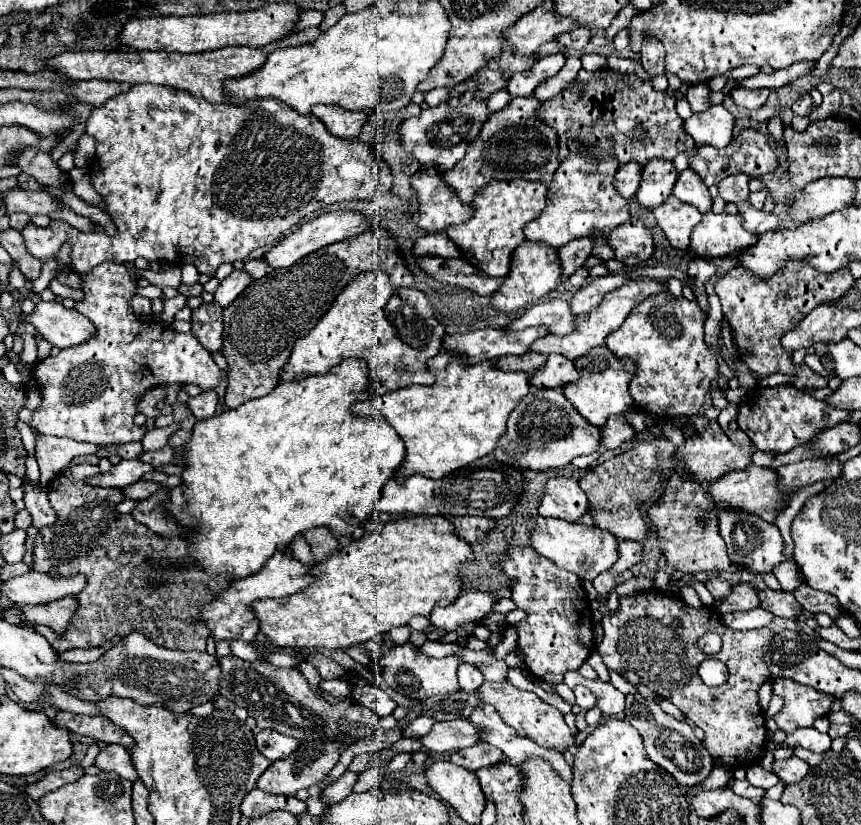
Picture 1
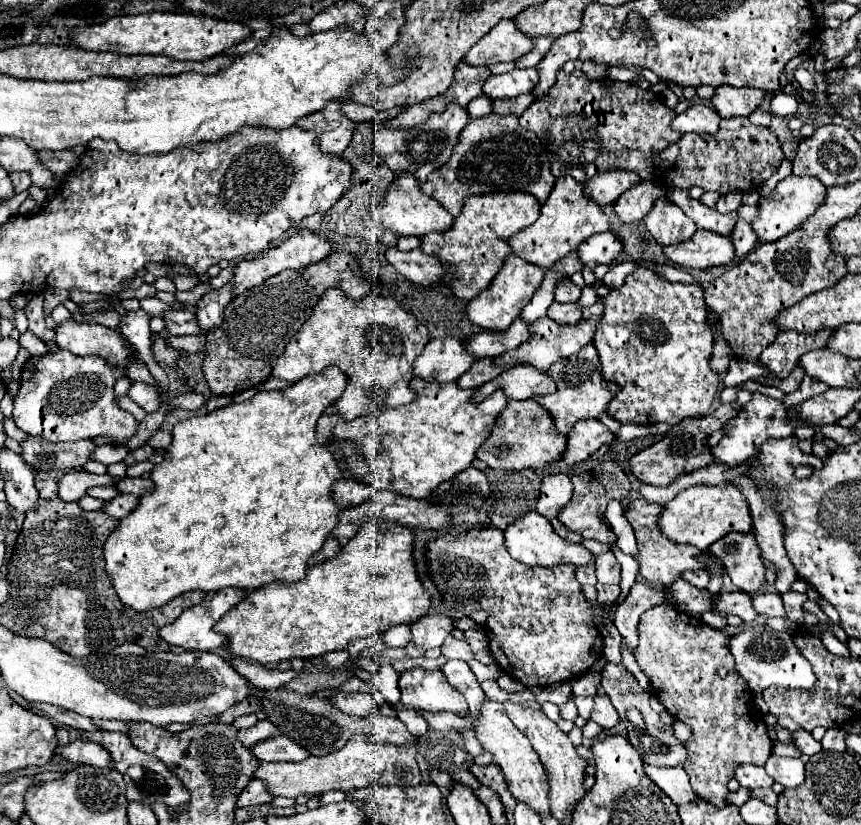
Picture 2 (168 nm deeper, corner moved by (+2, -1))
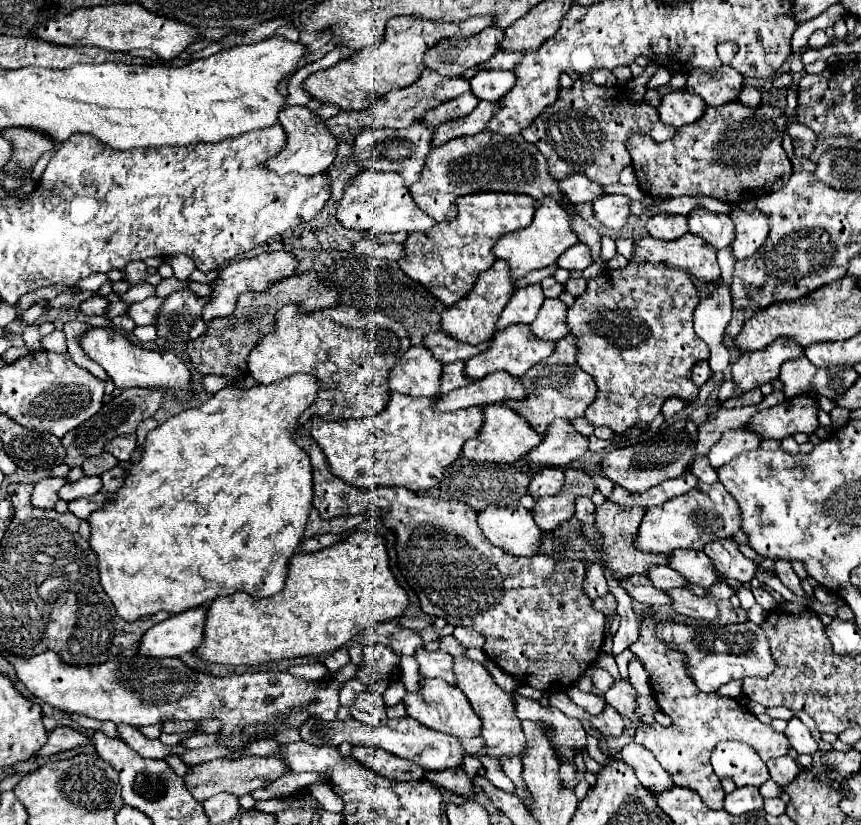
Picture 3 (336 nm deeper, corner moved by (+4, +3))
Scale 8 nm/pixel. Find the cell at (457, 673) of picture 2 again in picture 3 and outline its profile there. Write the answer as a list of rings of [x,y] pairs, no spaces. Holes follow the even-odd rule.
[[[420,648],[420,652],[416,652],[414,658],[420,666],[420,678],[442,678],[448,684],[456,682],[456,676],[452,672],[454,660],[446,652],[442,652],[442,650],[430,652],[426,648]]]

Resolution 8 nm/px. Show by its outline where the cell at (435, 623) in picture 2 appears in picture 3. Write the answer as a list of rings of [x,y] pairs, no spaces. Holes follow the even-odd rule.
[[[402,630],[390,636],[390,648],[400,656],[414,656],[416,648],[422,646],[422,638],[414,630]]]

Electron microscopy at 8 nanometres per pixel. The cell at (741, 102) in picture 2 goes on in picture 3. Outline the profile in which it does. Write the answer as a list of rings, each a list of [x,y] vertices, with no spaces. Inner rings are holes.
[[[734,42],[720,43],[717,53],[722,61],[722,68],[718,68],[716,72],[692,70],[688,74],[686,90],[700,94],[706,106],[722,106],[726,102],[736,100],[744,82],[744,76],[740,76],[740,72],[729,66],[736,51],[737,46]]]

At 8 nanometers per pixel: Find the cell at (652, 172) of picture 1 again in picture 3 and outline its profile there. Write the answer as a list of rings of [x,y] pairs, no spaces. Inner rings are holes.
[[[620,194],[600,196],[600,198],[592,200],[592,210],[594,210],[594,216],[598,218],[598,222],[602,222],[602,226],[618,230],[628,222],[630,198],[620,196]]]

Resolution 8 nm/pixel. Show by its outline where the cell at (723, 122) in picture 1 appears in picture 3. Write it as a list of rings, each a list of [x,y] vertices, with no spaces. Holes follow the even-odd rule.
[[[672,90],[662,96],[656,110],[658,110],[658,118],[664,124],[680,128],[684,124],[696,122],[704,114],[706,104],[704,100],[700,100],[700,96],[690,94],[688,90]]]

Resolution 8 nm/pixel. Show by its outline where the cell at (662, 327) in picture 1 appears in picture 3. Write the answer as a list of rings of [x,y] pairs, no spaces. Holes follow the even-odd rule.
[[[628,264],[622,270],[606,268],[600,276],[588,280],[586,290],[576,296],[576,302],[568,308],[568,330],[576,338],[578,364],[588,372],[596,386],[596,400],[586,410],[584,418],[592,426],[610,428],[620,434],[636,422],[652,422],[662,404],[672,398],[696,400],[698,386],[694,386],[690,372],[696,362],[710,356],[708,344],[694,332],[694,308],[700,302],[692,276],[664,264]]]

